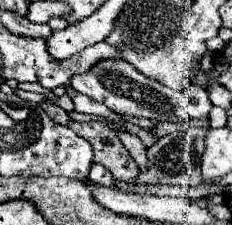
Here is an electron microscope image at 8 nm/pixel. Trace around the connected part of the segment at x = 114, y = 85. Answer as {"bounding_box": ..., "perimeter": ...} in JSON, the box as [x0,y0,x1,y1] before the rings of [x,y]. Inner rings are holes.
{"bounding_box":[69,60,211,122],"perimeter":[[[99,60],[89,68],[85,74],[75,74],[69,84],[89,98],[105,104],[109,110],[117,114],[127,116],[141,116],[141,118],[155,118],[161,122],[187,122],[193,118],[205,118],[211,110],[209,92],[203,90],[199,84],[191,84],[187,90],[167,90],[165,86],[159,86],[159,82],[147,80],[143,74],[139,74],[131,64],[125,60]]]}

